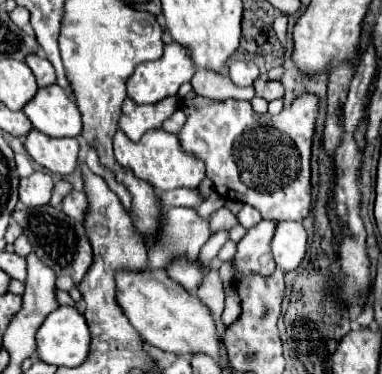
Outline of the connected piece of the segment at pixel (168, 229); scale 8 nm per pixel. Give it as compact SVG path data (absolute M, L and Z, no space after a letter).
M167 208L159 242L149 246L149 266L165 268L169 258L179 254L195 258L209 236L209 220L201 218L195 208Z

